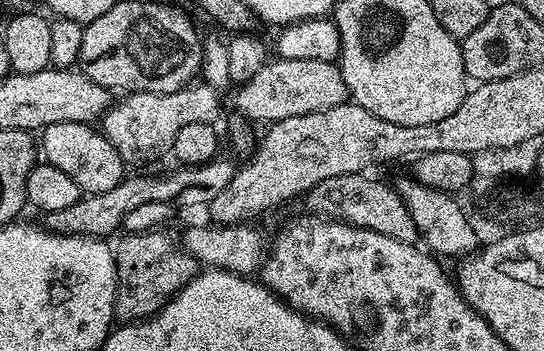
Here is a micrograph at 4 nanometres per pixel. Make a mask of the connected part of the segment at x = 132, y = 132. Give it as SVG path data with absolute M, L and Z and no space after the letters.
M189 84L183 86L178 92L170 92L169 94L151 94L150 92L128 92L123 95L124 98L108 107L108 111L102 115L102 132L110 140L110 144L114 144L114 148L118 152L118 156L122 156L122 160L129 167L140 168L143 162L156 162L163 154L169 153L174 136L178 136L181 128L186 128L186 124L198 124L199 122L215 123L216 117L220 114L221 95L208 85Z

